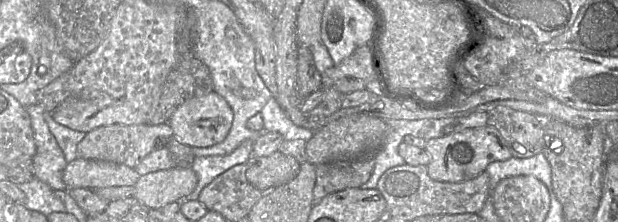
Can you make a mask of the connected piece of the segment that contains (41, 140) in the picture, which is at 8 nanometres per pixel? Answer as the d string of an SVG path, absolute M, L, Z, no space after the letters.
M37 104L30 105L25 109L31 119L31 126L36 145L36 153L32 158L32 172L34 177L47 183L53 190L66 190L66 185L63 181L63 172L68 162L44 119L45 111Z

